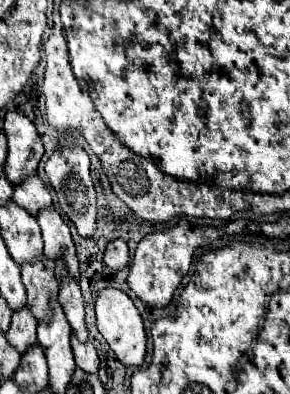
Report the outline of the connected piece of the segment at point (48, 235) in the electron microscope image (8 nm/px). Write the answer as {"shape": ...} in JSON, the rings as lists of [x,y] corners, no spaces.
{"shape":[[[41,209],[37,213],[37,223],[41,227],[45,241],[43,253],[49,253],[49,257],[53,259],[63,257],[69,273],[73,273],[73,277],[79,277],[79,265],[77,265],[77,255],[69,233],[69,225],[61,219],[61,215],[55,209]]]}

